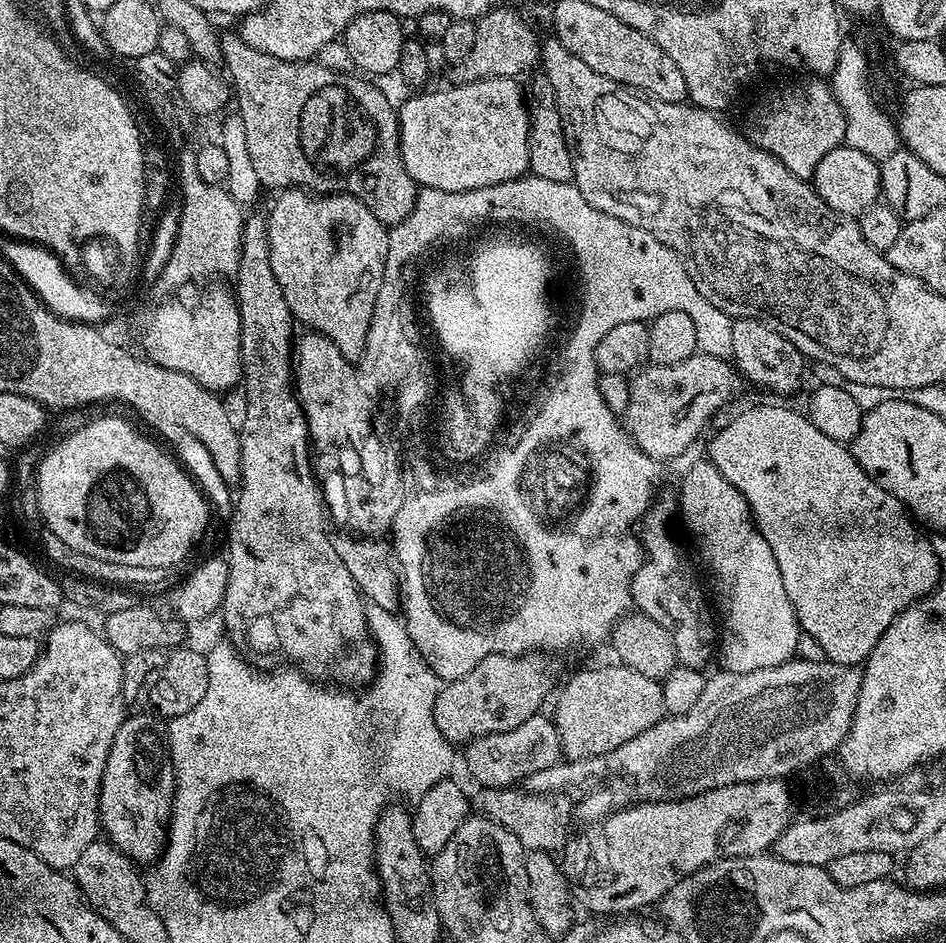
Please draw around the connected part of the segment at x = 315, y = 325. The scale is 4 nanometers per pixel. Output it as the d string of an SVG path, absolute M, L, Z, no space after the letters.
M300 186L285 188L279 193L272 213L267 213L268 241L270 242L270 267L274 270L274 278L278 278L278 286L282 286L282 298L286 298L286 306L290 306L290 314L297 325L305 324L305 329L321 332L338 350L351 362L359 361L366 346L368 333L372 329L372 315L374 314L375 299L378 298L379 287L382 286L384 259L388 249L389 229L374 216L372 211L361 200L348 195L347 192L334 192L331 194L317 194L305 190Z

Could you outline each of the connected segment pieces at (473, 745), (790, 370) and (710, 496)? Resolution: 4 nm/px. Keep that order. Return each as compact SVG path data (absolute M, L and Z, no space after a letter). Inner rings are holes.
M544 715L526 718L526 722L522 722L522 726L514 726L514 730L486 734L477 740L468 741L463 749L464 756L462 752L462 760L468 763L477 785L485 788L516 786L527 781L530 774L538 774L538 770L546 770L561 763L560 735L555 719L551 715Z
M745 316L733 319L730 342L732 343L731 359L743 379L745 376L750 383L757 384L768 392L777 392L780 396L790 395L799 386L806 357L797 350L794 342L782 338L778 330L770 330L766 322L758 322L754 318Z
M703 458L697 464L692 464L688 468L688 474L680 480L680 504L678 500L678 516L684 519L684 524L688 527L688 532L692 535L694 543L700 547L700 556L704 559L704 564L708 567L708 572L712 575L712 584L716 587L716 596L720 599L720 612L724 615L724 624L722 620L722 631L718 636L718 652L724 655L723 667L729 672L753 672L754 670L766 670L770 666L778 666L796 656L796 647L802 635L800 624L796 620L794 614L794 606L790 606L790 597L786 595L786 586L782 586L782 570L778 570L778 562L774 562L774 550L770 550L770 546L766 542L766 538L762 538L760 531L756 529L756 522L752 518L752 511L746 502L746 498L734 486L730 486L730 482L726 482L726 478L722 478L722 470L718 470L718 466L714 466L711 459Z

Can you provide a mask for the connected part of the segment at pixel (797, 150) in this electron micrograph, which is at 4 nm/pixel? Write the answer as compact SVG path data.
M804 78L801 84L792 84L772 96L772 101L752 120L752 129L746 135L753 144L769 152L790 174L811 181L818 162L830 150L844 144L846 118L842 106L832 93L832 85L824 78Z

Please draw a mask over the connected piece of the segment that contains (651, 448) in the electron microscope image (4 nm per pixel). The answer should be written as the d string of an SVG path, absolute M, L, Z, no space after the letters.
M697 354L674 366L652 364L645 367L630 380L630 402L622 413L626 431L650 458L657 462L672 460L699 438L708 419L731 398L736 380L737 369L727 359L718 356Z

